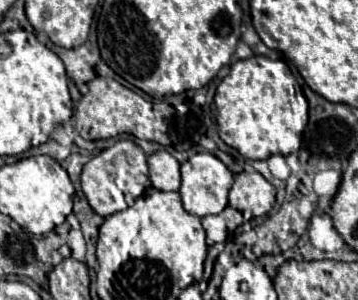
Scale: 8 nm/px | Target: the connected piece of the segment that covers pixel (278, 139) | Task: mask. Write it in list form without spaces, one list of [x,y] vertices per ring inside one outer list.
[[[251,56],[231,64],[231,72],[217,86],[215,106],[221,140],[245,158],[267,160],[273,154],[293,154],[301,147],[309,104],[283,60]]]

